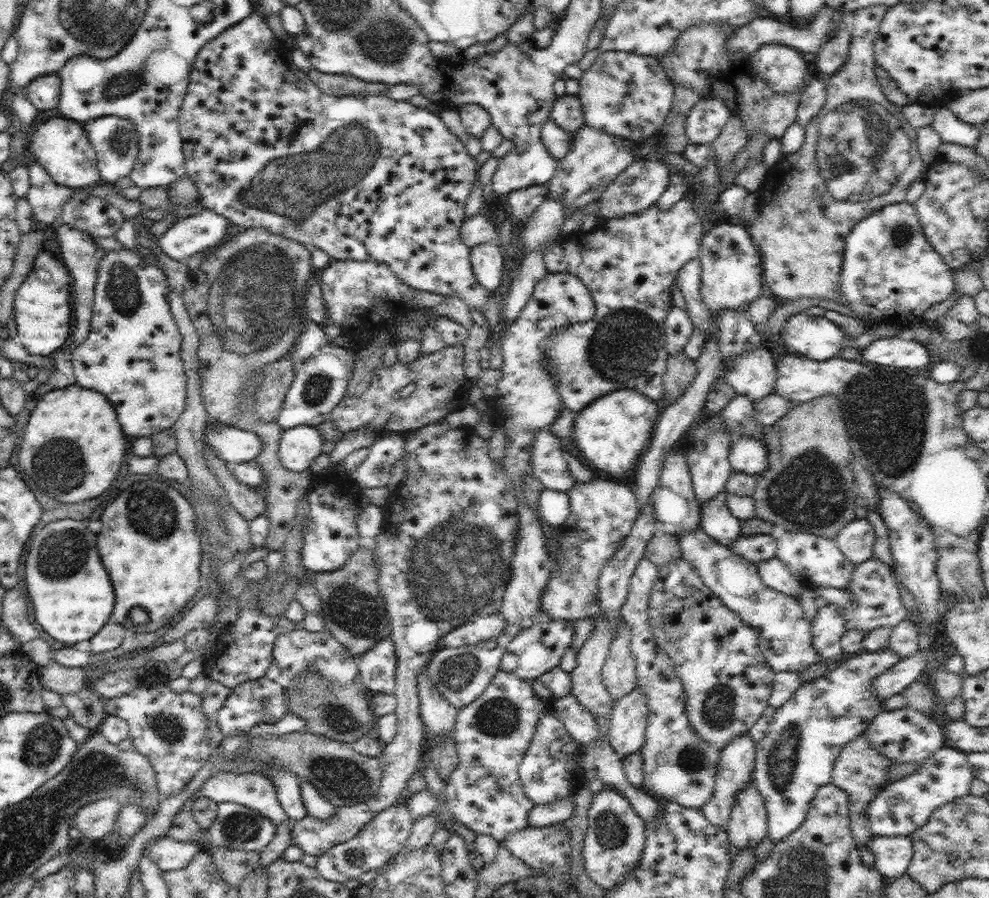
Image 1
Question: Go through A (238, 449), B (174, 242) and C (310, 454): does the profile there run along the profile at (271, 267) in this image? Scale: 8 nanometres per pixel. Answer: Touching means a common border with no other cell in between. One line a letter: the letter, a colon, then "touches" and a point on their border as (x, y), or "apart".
A: touches (256, 435)
B: touches (217, 245)
C: touches (281, 462)

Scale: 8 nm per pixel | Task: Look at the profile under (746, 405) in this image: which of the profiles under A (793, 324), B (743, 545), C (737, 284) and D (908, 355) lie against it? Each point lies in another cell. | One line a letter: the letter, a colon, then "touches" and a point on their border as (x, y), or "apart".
A: apart
B: apart
C: apart
D: apart

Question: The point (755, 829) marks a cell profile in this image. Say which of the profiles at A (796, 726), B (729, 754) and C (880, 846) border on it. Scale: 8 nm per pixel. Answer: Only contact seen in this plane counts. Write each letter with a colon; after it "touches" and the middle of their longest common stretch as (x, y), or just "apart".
A: touches (764, 804)
B: touches (735, 800)
C: apart

